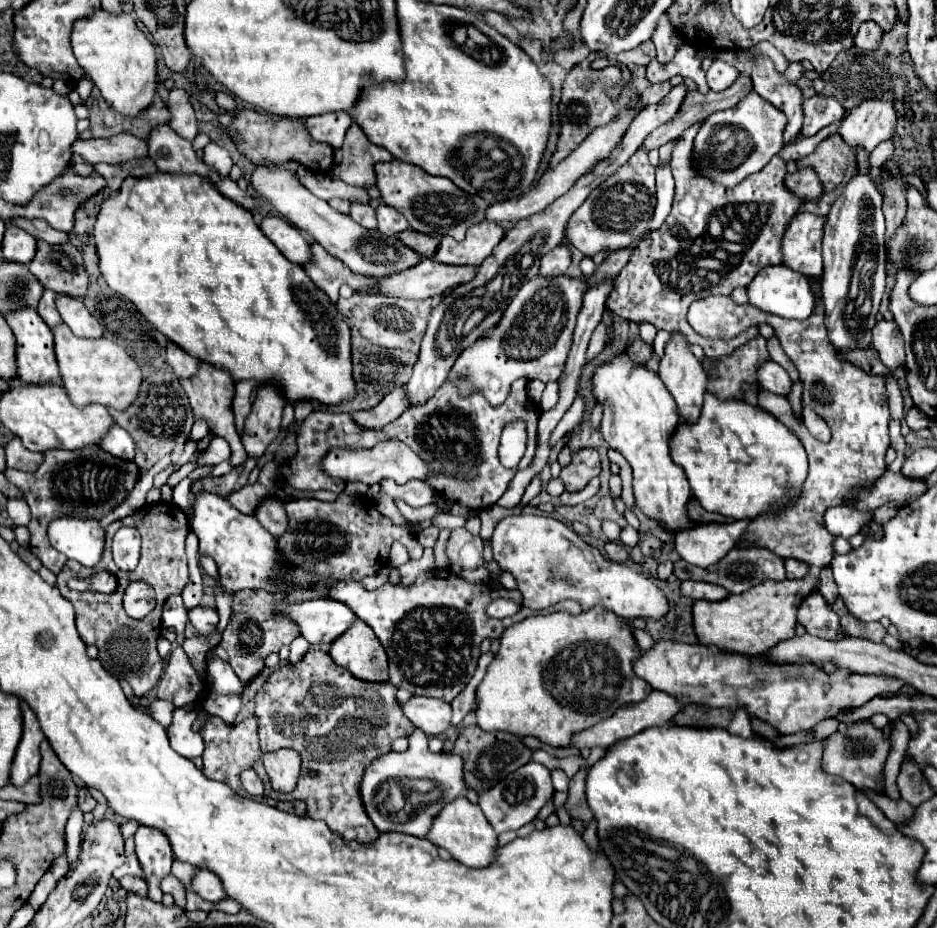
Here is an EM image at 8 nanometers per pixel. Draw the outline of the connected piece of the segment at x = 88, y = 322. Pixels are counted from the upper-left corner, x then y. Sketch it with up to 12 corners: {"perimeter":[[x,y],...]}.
{"perimeter":[[57,298],[63,322],[79,338],[101,338],[103,328],[83,300]]}

